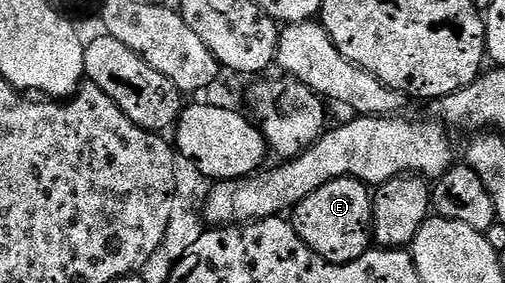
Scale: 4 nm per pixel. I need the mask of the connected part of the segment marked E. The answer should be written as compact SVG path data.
M337 178L335 182L324 184L324 188L316 188L312 196L305 198L292 211L294 231L300 240L304 240L312 252L337 266L356 260L371 249L373 220L371 187L354 178Z

